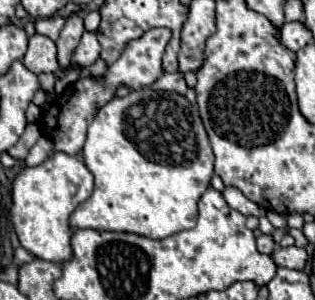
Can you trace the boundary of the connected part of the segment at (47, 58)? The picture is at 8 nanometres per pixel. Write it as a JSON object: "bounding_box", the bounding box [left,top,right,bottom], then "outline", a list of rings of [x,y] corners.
{"bounding_box":[23,35,59,75],"outline":[[[33,35],[29,39],[29,49],[27,49],[25,57],[23,57],[23,63],[35,75],[55,73],[59,69],[57,45],[45,35]]]}

